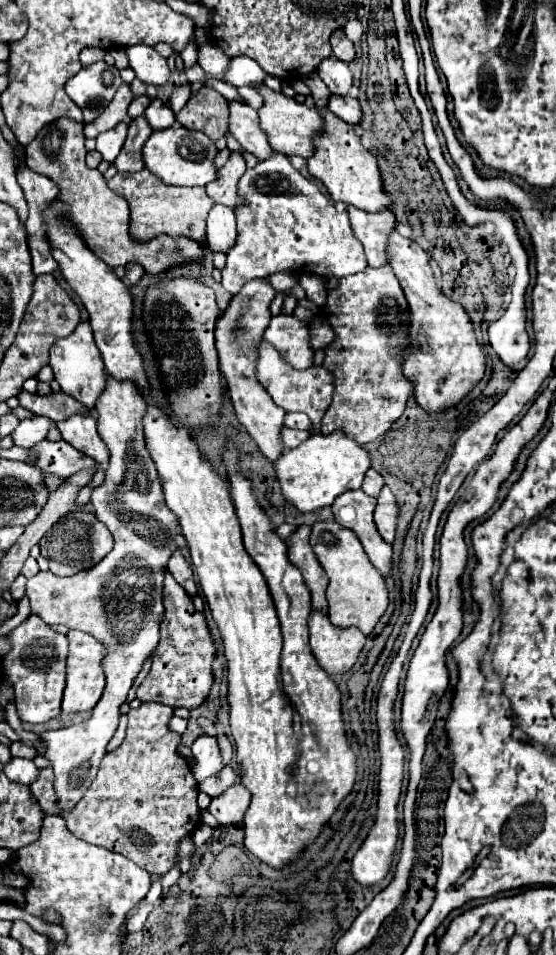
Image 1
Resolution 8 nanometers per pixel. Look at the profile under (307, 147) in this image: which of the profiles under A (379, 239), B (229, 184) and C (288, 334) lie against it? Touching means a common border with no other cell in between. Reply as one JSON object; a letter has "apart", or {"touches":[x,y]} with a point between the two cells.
{"A":"apart","B":"apart","C":"apart"}

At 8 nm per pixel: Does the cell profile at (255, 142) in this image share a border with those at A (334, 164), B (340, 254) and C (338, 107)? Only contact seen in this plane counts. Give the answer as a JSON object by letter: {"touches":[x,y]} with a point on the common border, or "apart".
{"A":"apart","B":{"touches":[266,158]},"C":"apart"}

